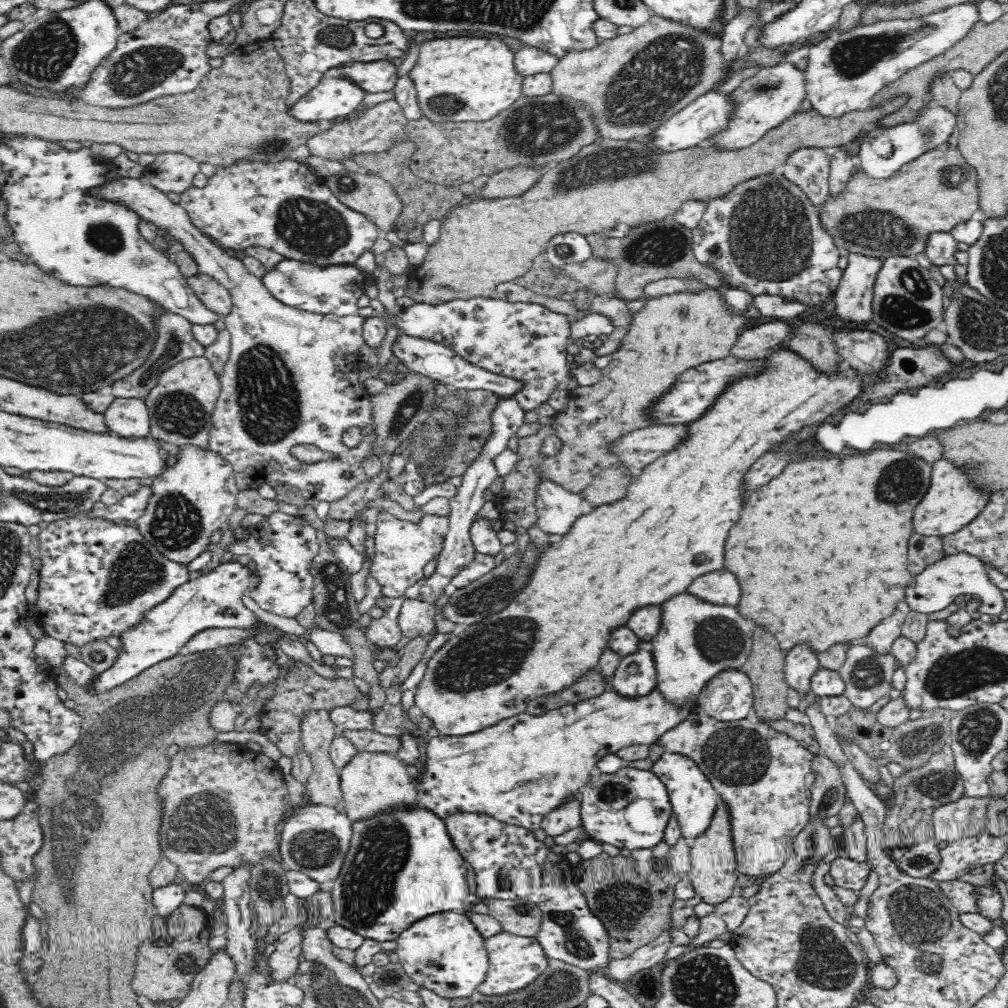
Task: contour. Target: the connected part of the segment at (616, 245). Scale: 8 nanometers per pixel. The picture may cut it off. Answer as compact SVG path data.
M672 216L658 222L642 224L628 228L627 234L623 238L610 238L603 236L600 242L600 236L596 234L587 235L590 246L596 257L606 257L614 259L618 263L618 278L614 289L614 295L619 298L631 301L634 299L646 298L644 288L650 282L662 280L670 277L696 277L702 279L708 286L718 290L727 286L715 270L706 268L703 264L697 262L693 253L693 245L689 240L690 229L684 228L678 224Z

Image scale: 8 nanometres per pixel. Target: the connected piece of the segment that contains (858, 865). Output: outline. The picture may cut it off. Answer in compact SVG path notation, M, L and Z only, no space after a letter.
M835 857L830 865L830 876L834 879L836 886L850 890L862 890L868 876L870 876L871 865L868 861L859 862L852 858Z

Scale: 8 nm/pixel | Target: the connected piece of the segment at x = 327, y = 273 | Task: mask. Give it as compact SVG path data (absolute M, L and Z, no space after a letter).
M283 257L261 276L263 285L280 302L296 309L336 316L357 315L358 300L374 286L375 277L362 272L356 263L318 265L310 261Z

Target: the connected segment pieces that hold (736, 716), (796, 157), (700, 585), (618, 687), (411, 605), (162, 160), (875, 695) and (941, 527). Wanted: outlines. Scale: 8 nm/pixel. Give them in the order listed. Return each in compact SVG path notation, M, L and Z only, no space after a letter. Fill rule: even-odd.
M726 670L700 692L699 711L718 722L734 722L751 718L753 704L753 688L747 675L742 670Z
M799 148L787 158L779 172L800 186L819 209L829 196L831 159L826 148Z
M724 570L702 576L700 580L696 578L696 582L688 588L688 594L692 594L704 603L720 606L736 606L740 600L740 588L736 576Z
M640 648L636 654L620 659L613 676L612 690L624 698L640 698L648 696L656 683L652 653Z
M407 599L398 615L401 633L413 639L422 633L433 631L435 606L428 601Z
M181 153L157 155L154 162L143 168L142 178L165 192L184 192L200 173L200 163Z
M864 641L851 643L846 649L844 664L839 668L839 673L845 682L844 695L852 701L853 706L870 708L894 688L892 678L896 670L896 657L891 651L882 653Z
M944 460L931 465L929 489L924 493L918 506L914 508L914 533L920 536L945 537L958 532L963 526L972 522L985 507L990 496L975 490L965 474Z

